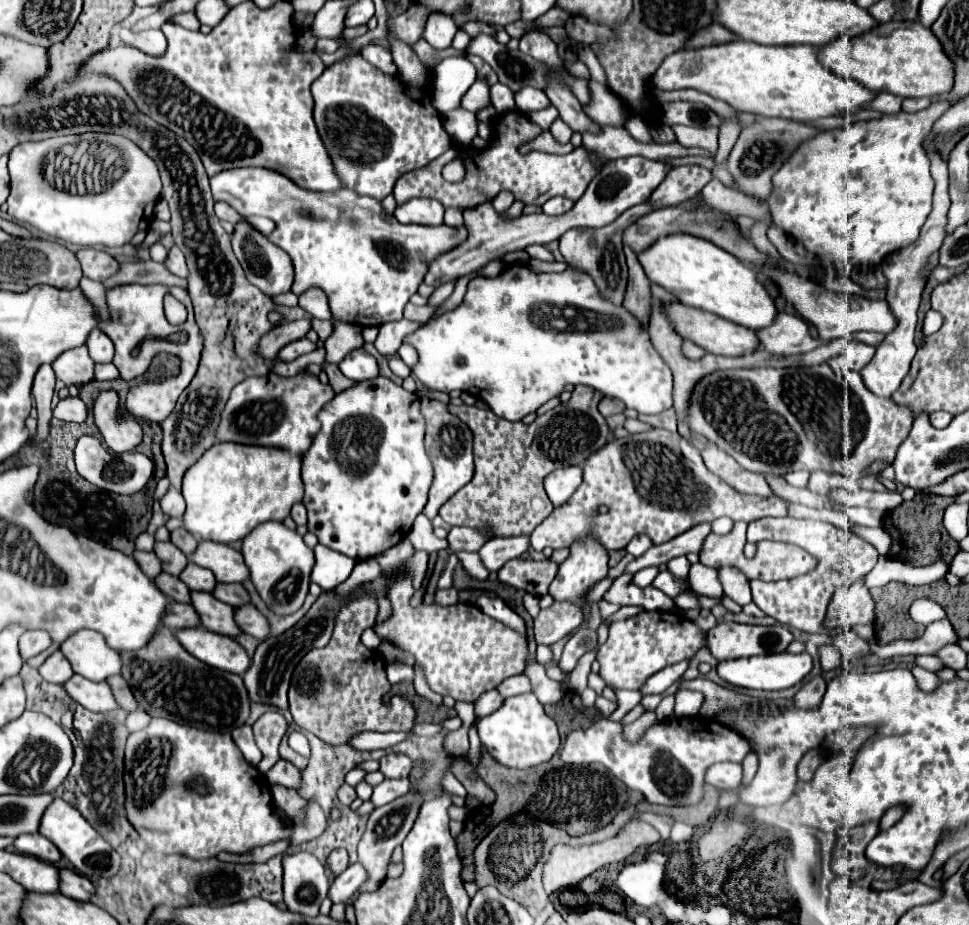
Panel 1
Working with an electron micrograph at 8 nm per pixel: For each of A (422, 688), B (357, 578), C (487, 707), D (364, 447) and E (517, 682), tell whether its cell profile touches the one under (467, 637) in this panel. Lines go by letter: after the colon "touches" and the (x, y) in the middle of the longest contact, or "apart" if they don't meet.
A: touches (427, 679)
B: touches (378, 563)
C: touches (482, 694)
D: touches (390, 547)
E: touches (508, 677)

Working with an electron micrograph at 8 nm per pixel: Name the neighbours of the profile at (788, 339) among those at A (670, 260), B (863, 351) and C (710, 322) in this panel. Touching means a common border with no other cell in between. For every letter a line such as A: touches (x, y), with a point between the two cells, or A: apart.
A: touches (769, 325)
B: apart
C: touches (757, 340)

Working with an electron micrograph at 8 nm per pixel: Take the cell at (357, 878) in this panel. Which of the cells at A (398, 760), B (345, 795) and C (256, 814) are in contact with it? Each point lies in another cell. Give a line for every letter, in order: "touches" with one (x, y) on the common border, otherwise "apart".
A: apart
B: apart
C: apart

